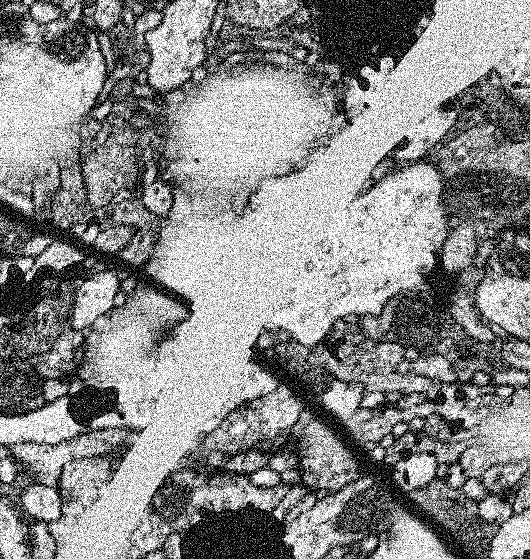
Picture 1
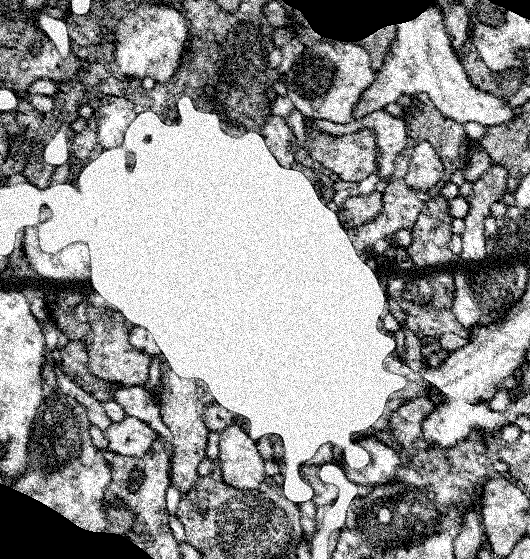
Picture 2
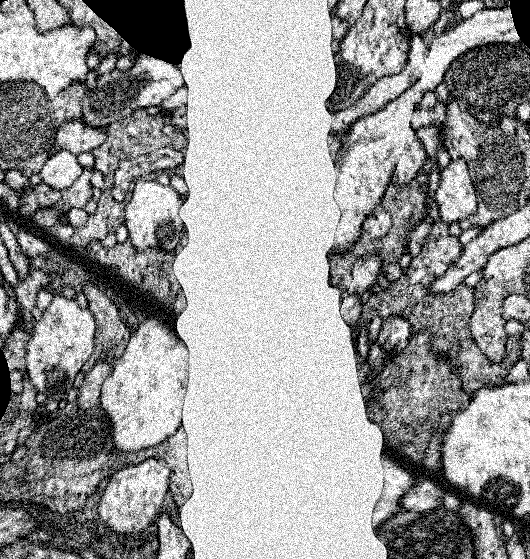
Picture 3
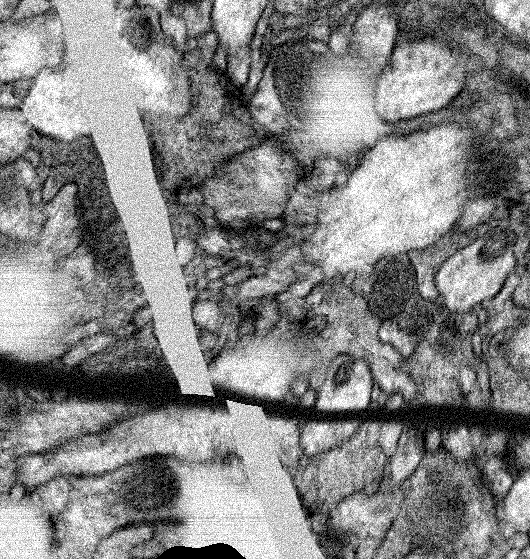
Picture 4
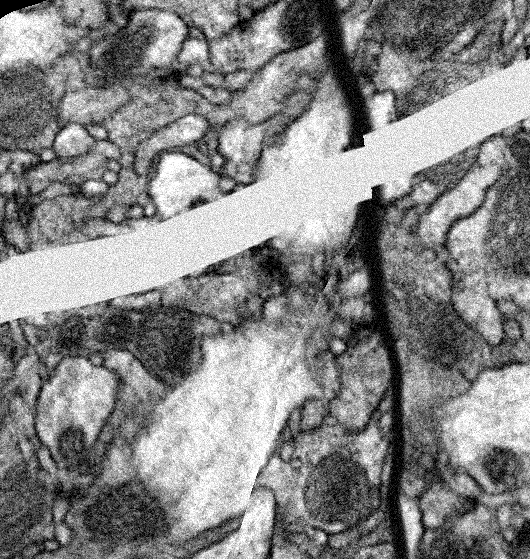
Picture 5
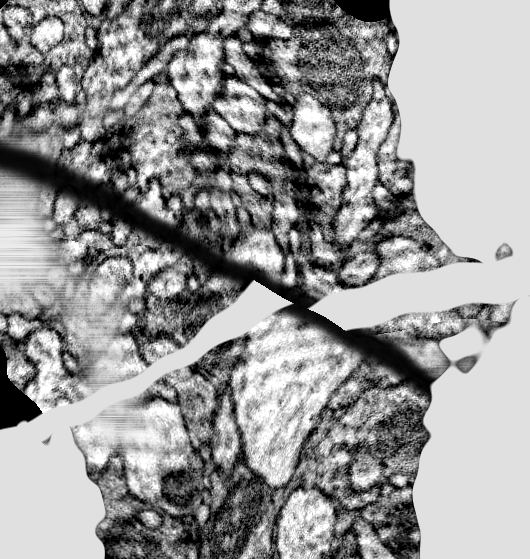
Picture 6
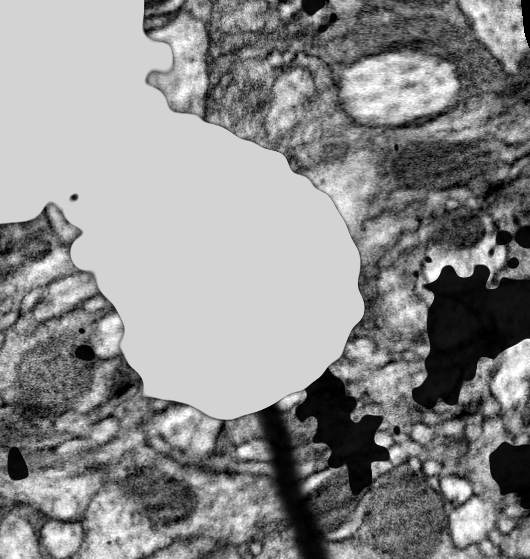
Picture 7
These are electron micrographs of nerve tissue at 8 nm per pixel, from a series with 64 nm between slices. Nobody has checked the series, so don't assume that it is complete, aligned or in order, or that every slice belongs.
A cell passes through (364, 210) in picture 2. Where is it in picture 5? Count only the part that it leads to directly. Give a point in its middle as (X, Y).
(128, 301)

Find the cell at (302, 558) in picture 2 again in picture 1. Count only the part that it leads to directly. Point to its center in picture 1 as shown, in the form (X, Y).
(52, 390)

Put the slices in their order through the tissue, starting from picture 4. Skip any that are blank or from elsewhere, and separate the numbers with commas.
4, 5, 3, 1, 6, 7, 2

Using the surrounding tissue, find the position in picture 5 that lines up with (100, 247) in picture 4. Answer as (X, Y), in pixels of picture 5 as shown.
(431, 305)

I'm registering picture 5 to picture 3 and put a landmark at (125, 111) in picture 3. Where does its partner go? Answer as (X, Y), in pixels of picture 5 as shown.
(133, 78)

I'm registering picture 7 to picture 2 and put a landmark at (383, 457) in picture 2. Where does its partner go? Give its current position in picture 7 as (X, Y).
(202, 442)

